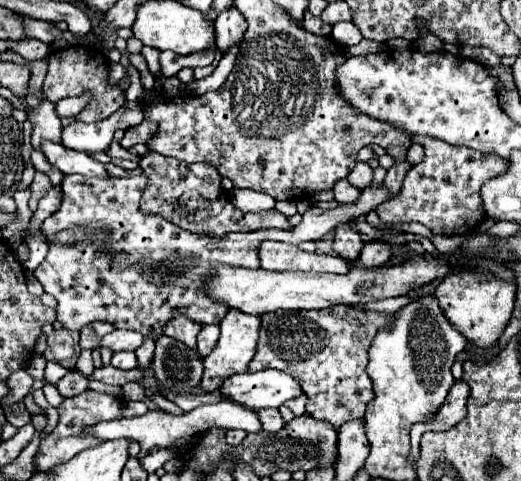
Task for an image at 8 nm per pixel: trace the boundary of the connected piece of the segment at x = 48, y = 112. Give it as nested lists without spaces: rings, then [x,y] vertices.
[[[41,96],[41,104],[33,108],[27,118],[33,122],[33,148],[41,150],[41,140],[61,142],[61,120],[55,112],[55,104],[49,102],[45,96]]]

